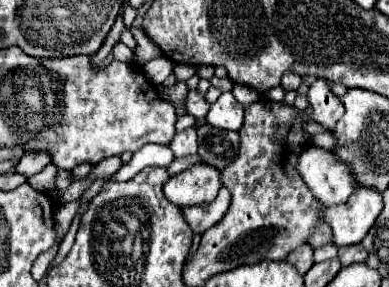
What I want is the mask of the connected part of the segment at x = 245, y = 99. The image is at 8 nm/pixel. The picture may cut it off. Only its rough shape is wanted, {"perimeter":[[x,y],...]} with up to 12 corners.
{"perimeter":[[234,84],[231,92],[246,106],[260,99],[255,89]]}

